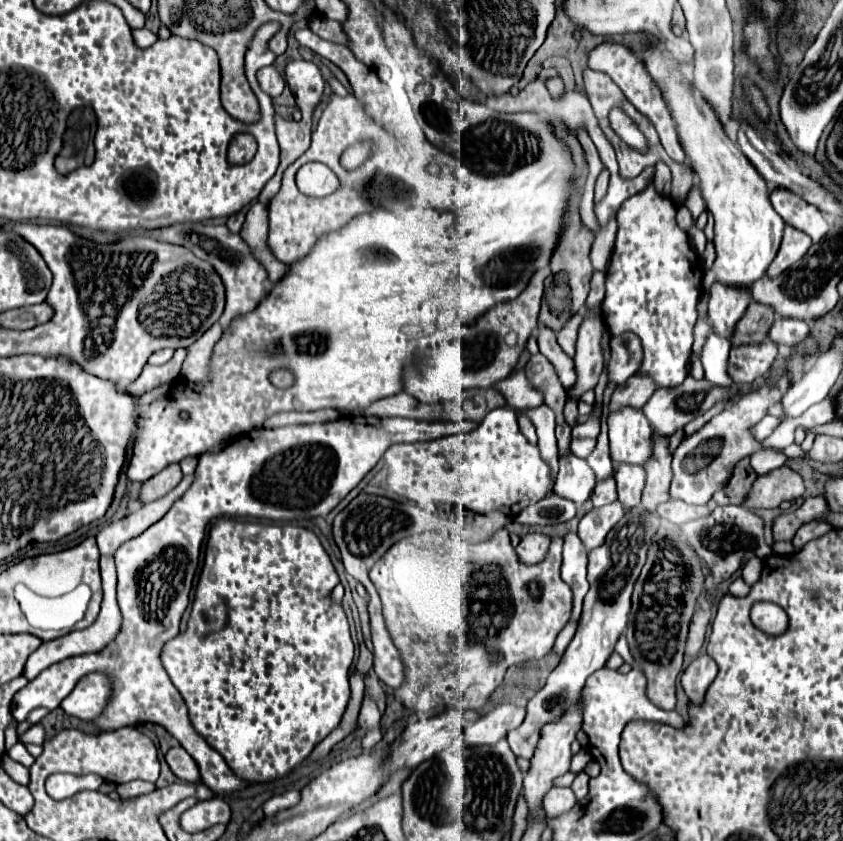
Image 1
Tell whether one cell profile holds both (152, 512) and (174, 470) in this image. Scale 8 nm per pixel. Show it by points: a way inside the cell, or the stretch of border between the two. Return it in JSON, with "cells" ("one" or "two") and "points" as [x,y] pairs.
{"cells":"two","points":[[141,504],[147,504],[164,497],[184,477]]}

